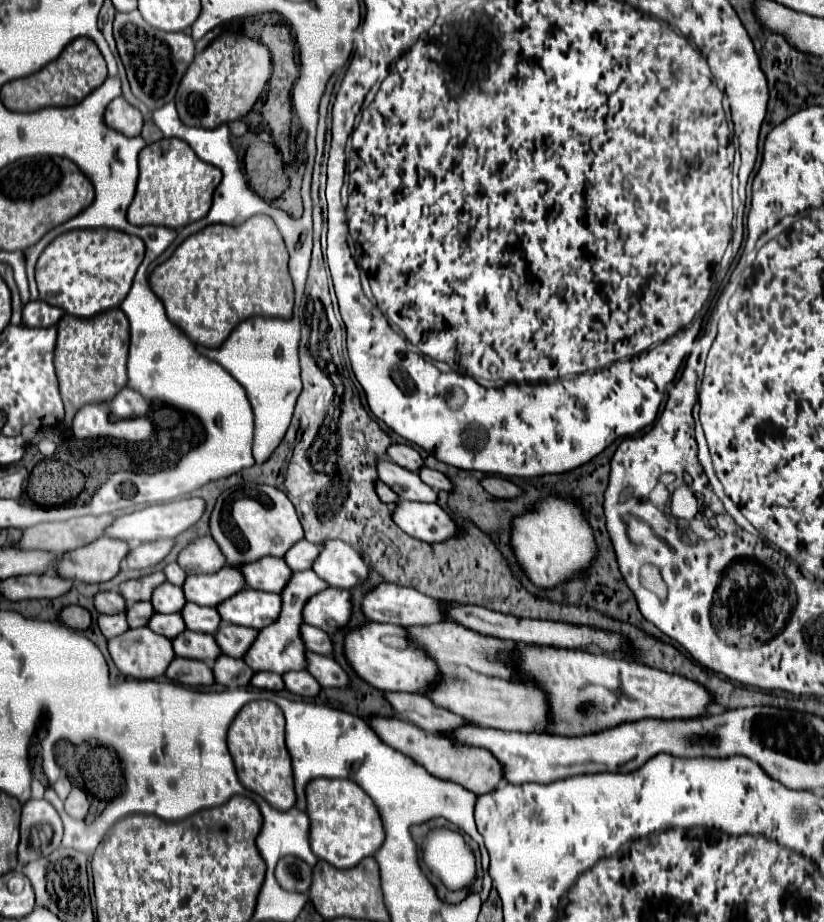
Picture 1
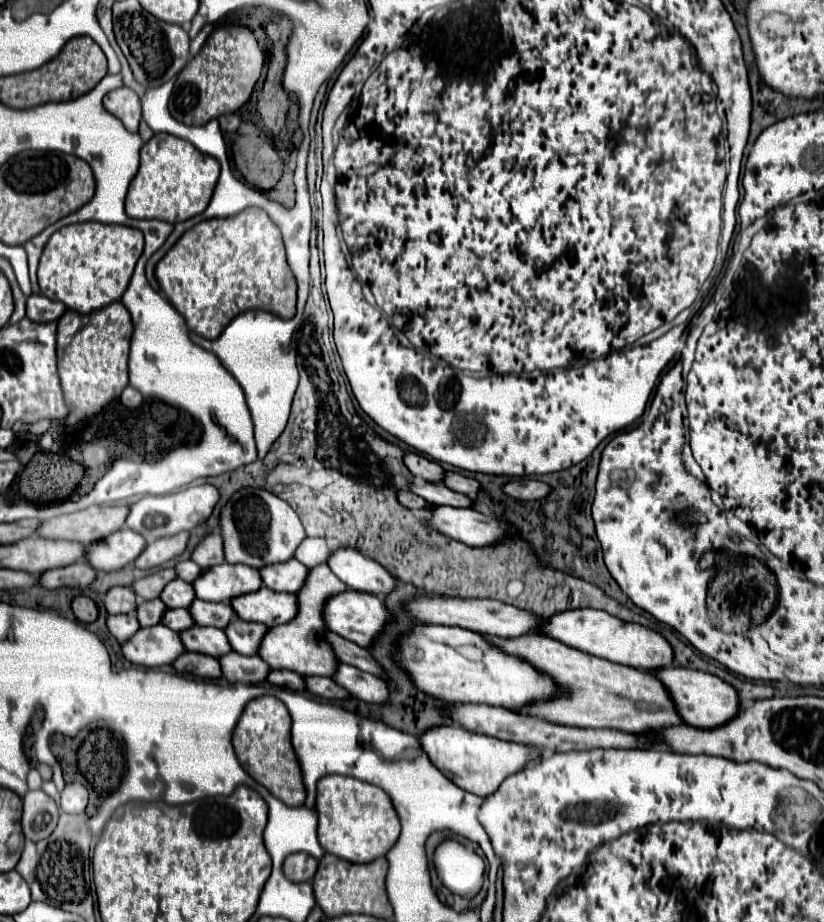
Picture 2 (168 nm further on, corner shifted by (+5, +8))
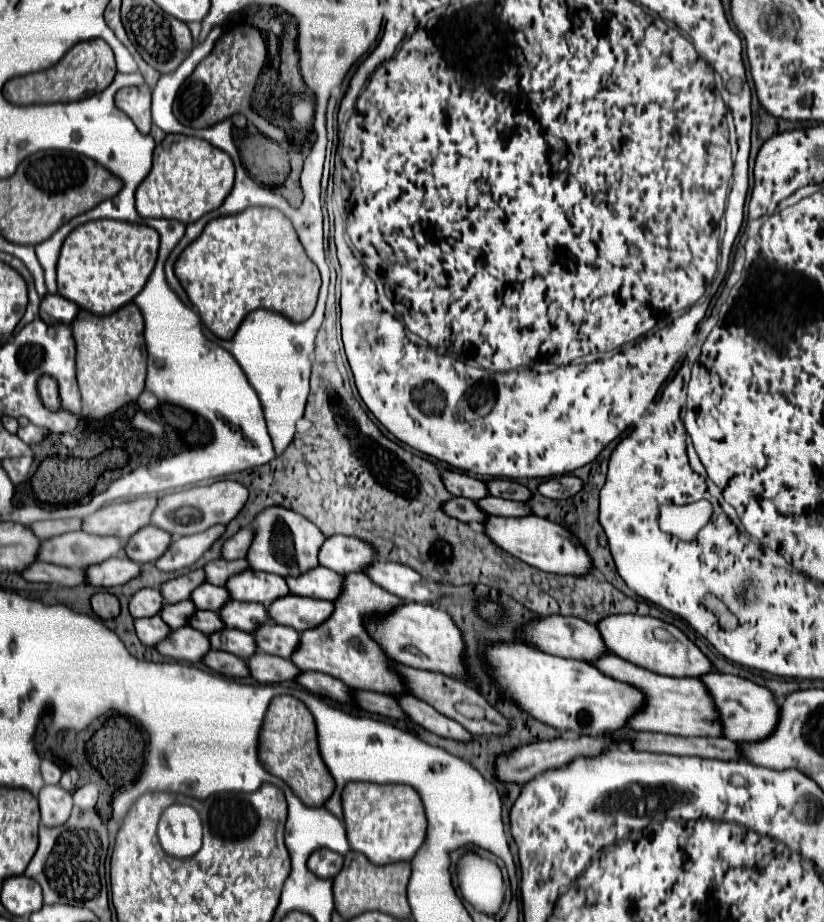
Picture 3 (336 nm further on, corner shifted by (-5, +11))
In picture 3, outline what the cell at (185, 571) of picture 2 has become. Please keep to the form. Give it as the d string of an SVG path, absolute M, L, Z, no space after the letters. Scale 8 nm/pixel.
M218 559L218 561L212 561L204 567L206 571L206 577L212 585L226 585L226 581L236 575L236 573L242 573L250 569L248 561L242 559L242 561L226 561L226 559Z

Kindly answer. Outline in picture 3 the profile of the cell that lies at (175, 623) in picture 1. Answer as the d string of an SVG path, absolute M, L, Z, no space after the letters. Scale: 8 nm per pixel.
M196 611L190 619L190 625L206 635L212 635L224 627L224 621L220 621L220 615L216 611Z

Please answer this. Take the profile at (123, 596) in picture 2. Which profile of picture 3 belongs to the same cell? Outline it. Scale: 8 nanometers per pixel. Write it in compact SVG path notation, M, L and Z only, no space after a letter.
M140 589L130 601L130 613L134 619L154 617L164 607L164 597L158 589Z

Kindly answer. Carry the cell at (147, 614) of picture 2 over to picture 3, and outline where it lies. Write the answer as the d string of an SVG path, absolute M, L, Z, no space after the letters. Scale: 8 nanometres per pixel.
M180 601L176 605L166 605L160 611L160 617L172 627L172 629L180 629L184 625L188 625L188 619L196 613L196 605L192 601Z

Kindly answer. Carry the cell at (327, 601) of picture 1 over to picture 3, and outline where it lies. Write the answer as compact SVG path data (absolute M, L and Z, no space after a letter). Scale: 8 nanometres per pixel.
M406 603L382 619L368 619L368 633L396 661L424 671L436 671L448 677L468 681L464 665L464 639L448 611L428 603Z

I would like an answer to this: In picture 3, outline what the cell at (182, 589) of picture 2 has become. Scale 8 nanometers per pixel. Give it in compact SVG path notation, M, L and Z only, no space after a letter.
M202 583L198 589L194 589L192 597L190 597L196 605L196 609L222 609L222 605L226 605L226 601L230 601L230 593L224 587L216 587L212 583Z

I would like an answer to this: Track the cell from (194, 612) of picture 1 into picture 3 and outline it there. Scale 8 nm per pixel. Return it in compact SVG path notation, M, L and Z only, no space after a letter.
M228 601L220 609L220 617L226 623L226 627L242 629L246 633L252 633L254 629L258 629L262 623L266 623L270 619L268 609L264 605L242 603L242 601Z

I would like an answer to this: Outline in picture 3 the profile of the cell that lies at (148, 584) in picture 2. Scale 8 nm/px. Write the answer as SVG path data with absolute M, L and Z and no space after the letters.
M196 569L196 571L190 571L186 575L180 575L180 577L162 585L164 601L166 603L180 603L180 601L188 599L192 595L192 589L200 587L204 581L206 581L204 569Z

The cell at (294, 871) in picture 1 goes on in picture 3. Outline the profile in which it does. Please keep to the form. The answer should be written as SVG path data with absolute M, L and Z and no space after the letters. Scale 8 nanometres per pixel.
M318 849L310 855L308 869L322 879L332 879L332 877L336 877L336 873L340 873L342 863L344 863L344 857L340 853L334 853L328 849Z

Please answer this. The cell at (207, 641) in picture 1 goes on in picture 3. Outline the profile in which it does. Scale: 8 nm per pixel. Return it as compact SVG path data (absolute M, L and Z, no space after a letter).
M228 627L212 633L210 643L212 643L212 649L228 651L228 653L232 653L236 657L244 657L244 659L252 657L252 653L256 653L256 649L258 649L252 633L244 633L240 629L228 629Z

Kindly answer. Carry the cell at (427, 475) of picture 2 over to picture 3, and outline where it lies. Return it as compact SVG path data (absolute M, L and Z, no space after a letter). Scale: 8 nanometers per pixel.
M444 471L442 473L444 477L444 485L446 489L456 495L456 497L466 497L466 499L472 499L472 501L480 501L484 497L488 497L488 489L482 481L474 479L474 477L468 477L464 473L456 473L456 471Z

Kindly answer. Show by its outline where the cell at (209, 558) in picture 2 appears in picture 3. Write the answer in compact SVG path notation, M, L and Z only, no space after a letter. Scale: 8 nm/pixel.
M246 527L246 529L240 529L234 537L230 537L226 543L224 543L224 549L222 549L222 555L224 559L232 561L232 559L240 559L240 557L246 557L250 545L252 545L252 537L254 537L254 529Z

